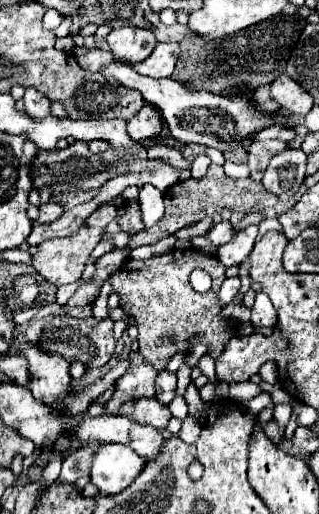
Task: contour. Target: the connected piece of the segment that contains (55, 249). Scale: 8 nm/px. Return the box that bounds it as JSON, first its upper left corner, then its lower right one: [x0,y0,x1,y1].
[32,204,118,286]

